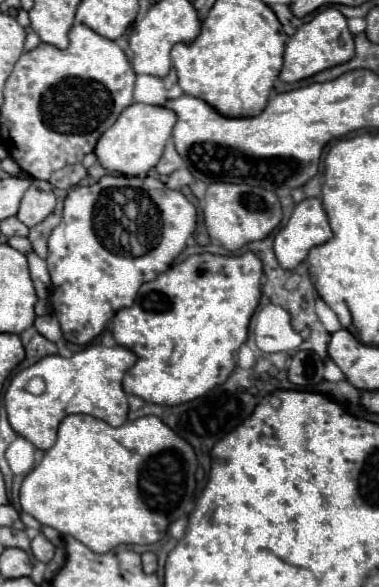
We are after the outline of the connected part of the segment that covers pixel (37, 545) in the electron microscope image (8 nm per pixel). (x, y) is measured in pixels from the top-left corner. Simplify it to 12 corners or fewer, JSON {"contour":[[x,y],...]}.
{"contour":[[38,534],[32,540],[32,554],[40,562],[54,558],[54,544]]}

